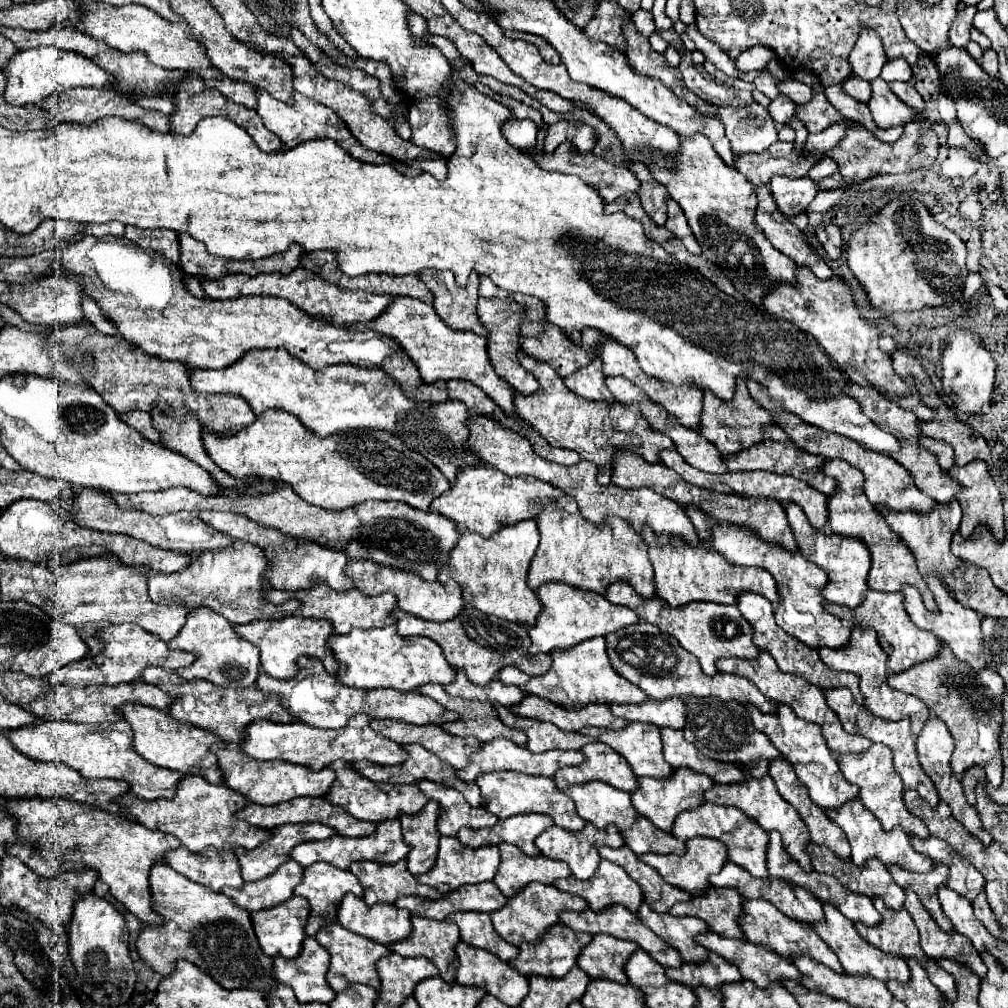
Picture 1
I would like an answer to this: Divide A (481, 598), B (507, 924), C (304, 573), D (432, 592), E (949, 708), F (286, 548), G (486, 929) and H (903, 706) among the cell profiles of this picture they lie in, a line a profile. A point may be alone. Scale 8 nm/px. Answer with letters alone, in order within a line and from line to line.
A
B
C F
D
E
G
H

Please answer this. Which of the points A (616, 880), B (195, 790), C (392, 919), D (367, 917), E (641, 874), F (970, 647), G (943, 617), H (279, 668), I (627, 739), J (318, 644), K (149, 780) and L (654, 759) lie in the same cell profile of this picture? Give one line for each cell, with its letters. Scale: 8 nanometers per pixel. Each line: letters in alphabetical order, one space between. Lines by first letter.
A
B
C D
E
F G
H J
I L
K

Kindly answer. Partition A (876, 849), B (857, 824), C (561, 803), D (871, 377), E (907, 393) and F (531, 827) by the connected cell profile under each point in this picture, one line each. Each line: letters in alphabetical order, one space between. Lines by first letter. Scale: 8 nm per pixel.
A B
C
D E
F

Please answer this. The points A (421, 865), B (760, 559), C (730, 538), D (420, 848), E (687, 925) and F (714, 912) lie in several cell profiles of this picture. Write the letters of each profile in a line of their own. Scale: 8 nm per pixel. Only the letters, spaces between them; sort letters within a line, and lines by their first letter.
A D
B C
E
F

